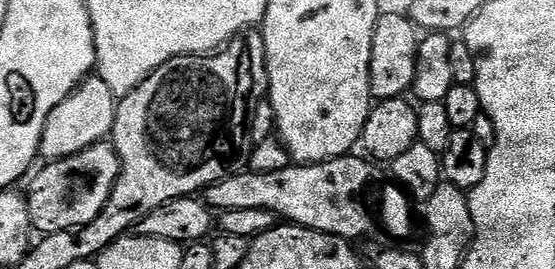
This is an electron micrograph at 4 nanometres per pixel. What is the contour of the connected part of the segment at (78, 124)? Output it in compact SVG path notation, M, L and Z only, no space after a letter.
M92 74L68 94L60 104L53 106L43 127L39 154L47 161L64 160L94 144L102 144L114 133L117 98L97 74Z

